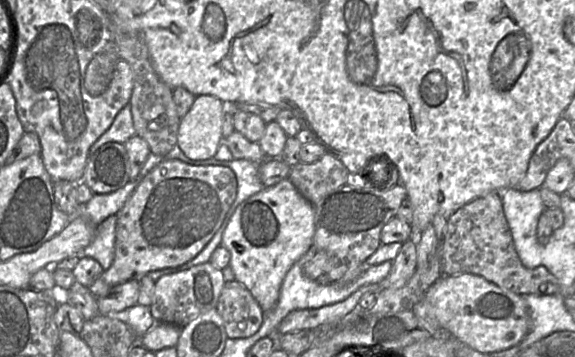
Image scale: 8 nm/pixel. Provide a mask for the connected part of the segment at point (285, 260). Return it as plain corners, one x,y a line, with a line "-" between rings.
286,178
274,186
265,187
237,207
221,245
231,254
229,266
236,281
251,292
266,312
276,306
290,268
313,246
314,234
315,207

